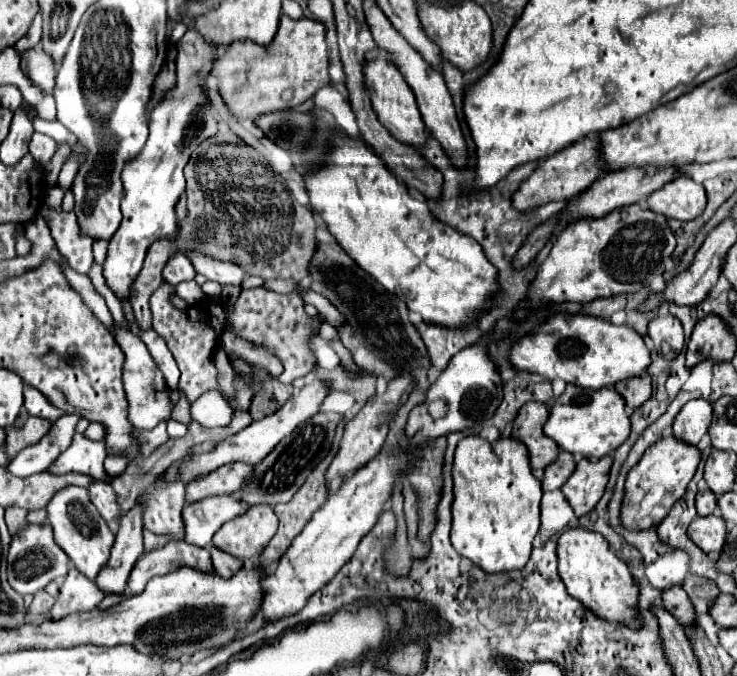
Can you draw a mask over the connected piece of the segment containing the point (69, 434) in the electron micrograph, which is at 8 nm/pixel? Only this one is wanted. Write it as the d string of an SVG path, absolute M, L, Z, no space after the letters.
M70 414L57 419L49 433L37 445L23 449L15 459L11 459L7 469L17 477L29 477L45 471L71 445L75 427L81 418L78 414Z

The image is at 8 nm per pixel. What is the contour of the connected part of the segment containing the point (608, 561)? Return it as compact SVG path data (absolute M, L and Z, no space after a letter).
M583 527L569 529L559 537L557 557L559 557L559 575L567 587L567 593L577 601L581 601L595 617L605 621L617 621L619 625L631 631L639 631L643 627L637 605L641 587L633 579L629 565L611 551L603 535L587 531Z

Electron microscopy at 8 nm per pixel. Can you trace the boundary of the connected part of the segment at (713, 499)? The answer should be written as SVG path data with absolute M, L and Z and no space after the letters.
M701 489L697 493L697 513L701 517L711 515L717 509L717 495L711 489Z

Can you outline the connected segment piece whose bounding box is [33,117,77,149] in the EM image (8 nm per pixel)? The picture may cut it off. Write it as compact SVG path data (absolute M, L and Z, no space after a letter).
M37 117L37 121L33 121L33 125L35 125L35 131L53 137L57 143L67 143L71 149L77 145L77 137L73 133L69 133L59 121L43 121Z

